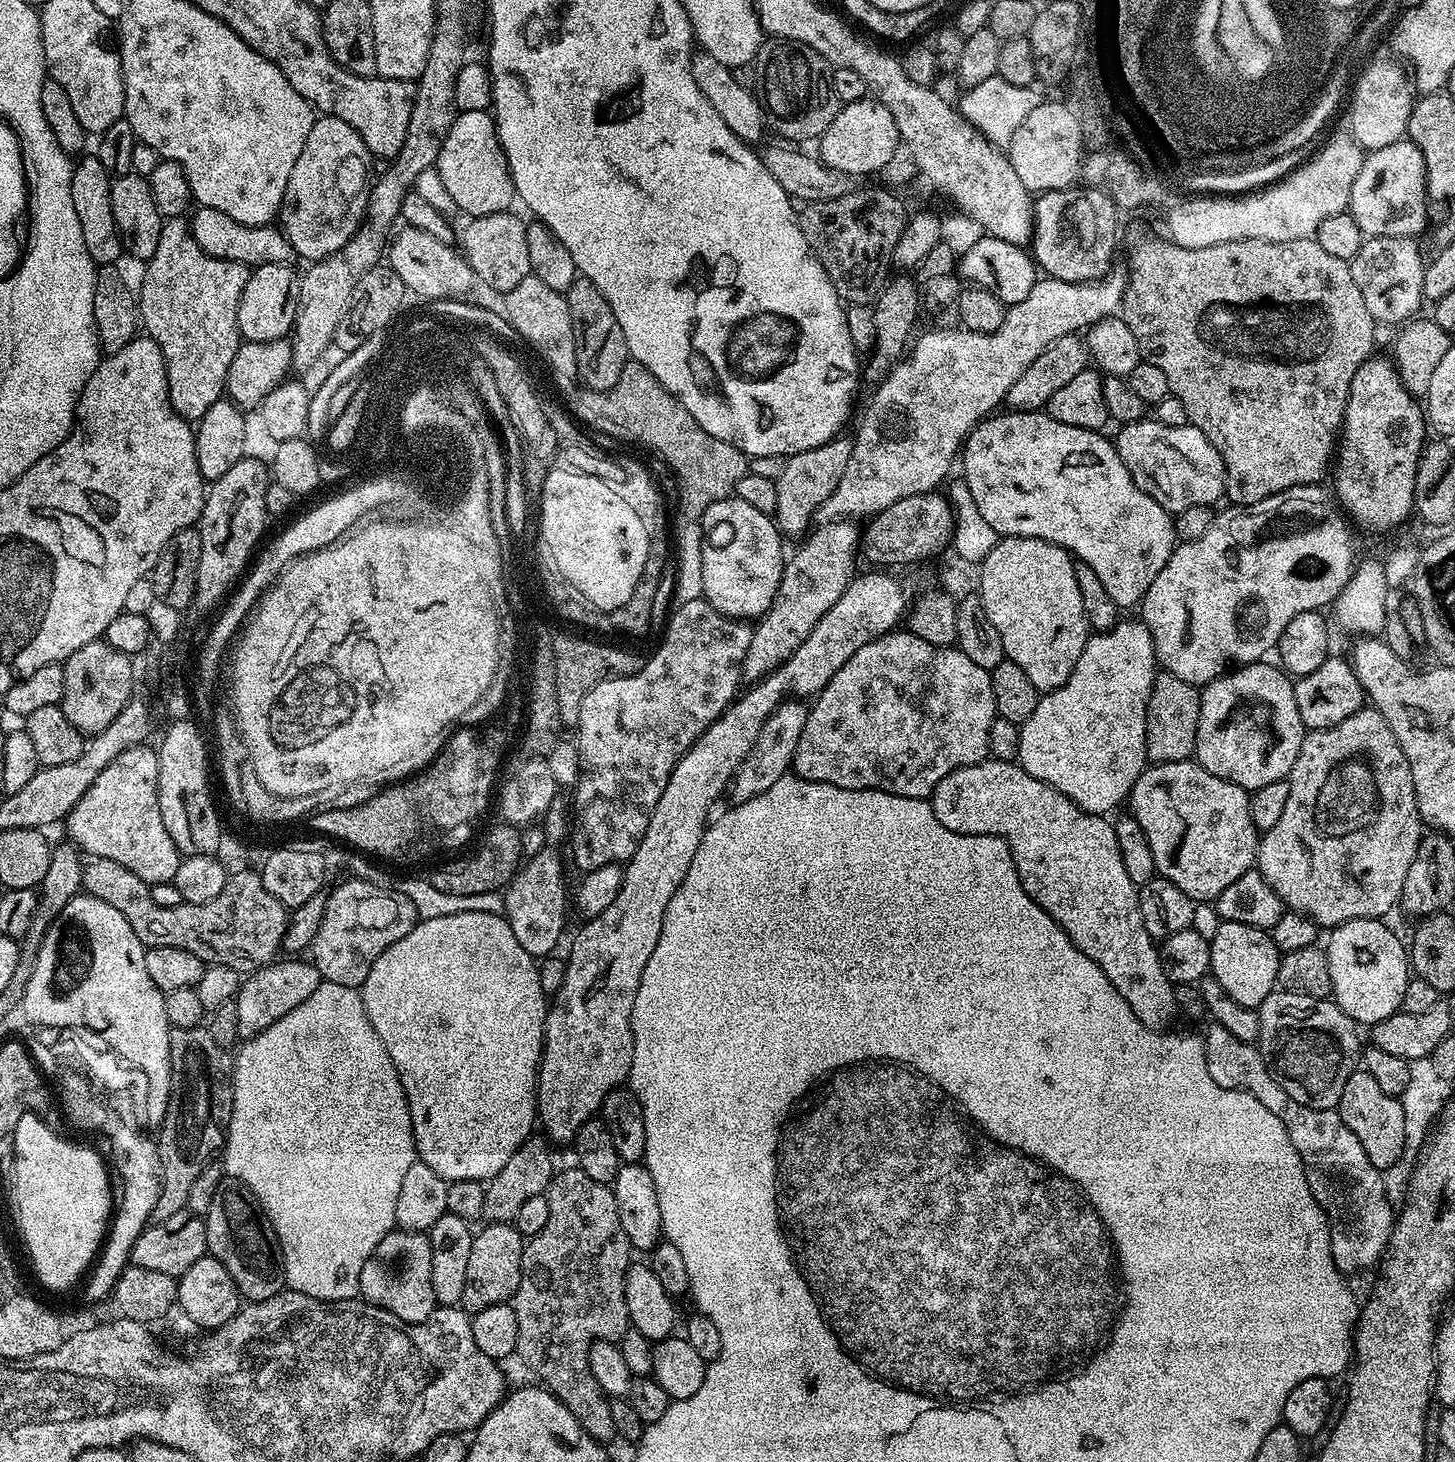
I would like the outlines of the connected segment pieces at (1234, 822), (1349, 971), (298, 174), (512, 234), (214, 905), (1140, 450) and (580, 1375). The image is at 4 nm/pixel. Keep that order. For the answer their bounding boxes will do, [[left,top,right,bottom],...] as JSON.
[[1126,759,1258,902],[1327,919,1410,1026],[278,115,372,262],[459,211,532,294],[82,858,290,974],[1114,418,1226,514],[511,1166,634,1442]]

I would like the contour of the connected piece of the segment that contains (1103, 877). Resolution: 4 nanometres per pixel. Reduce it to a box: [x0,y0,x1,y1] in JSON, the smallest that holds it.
[930,758,1178,1030]

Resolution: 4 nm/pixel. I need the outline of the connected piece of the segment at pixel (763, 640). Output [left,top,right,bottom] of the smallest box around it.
[742,519,862,681]

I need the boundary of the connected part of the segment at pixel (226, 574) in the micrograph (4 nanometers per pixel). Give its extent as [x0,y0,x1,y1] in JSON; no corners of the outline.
[194,458,270,612]

